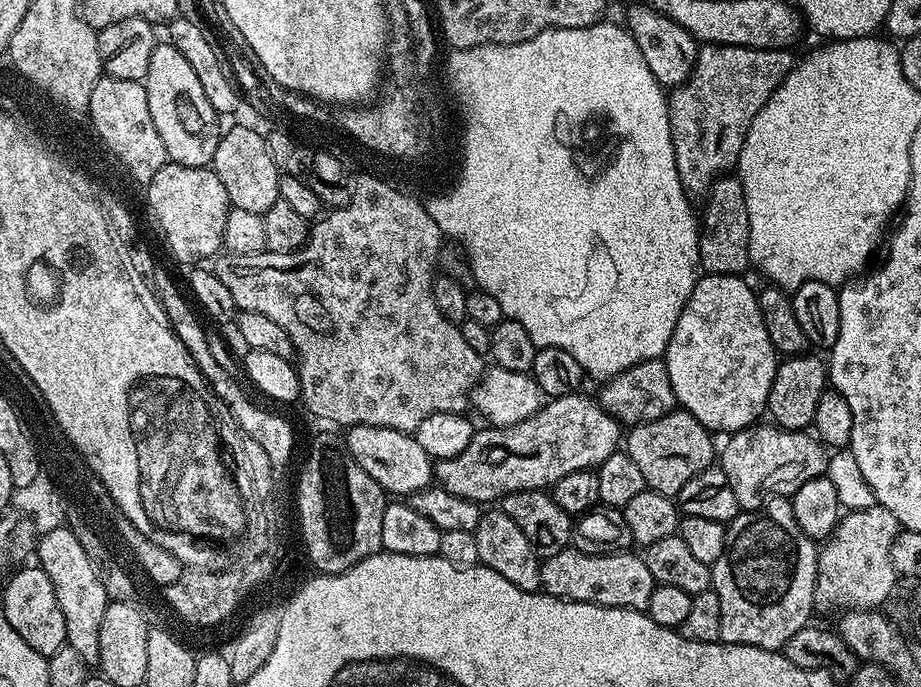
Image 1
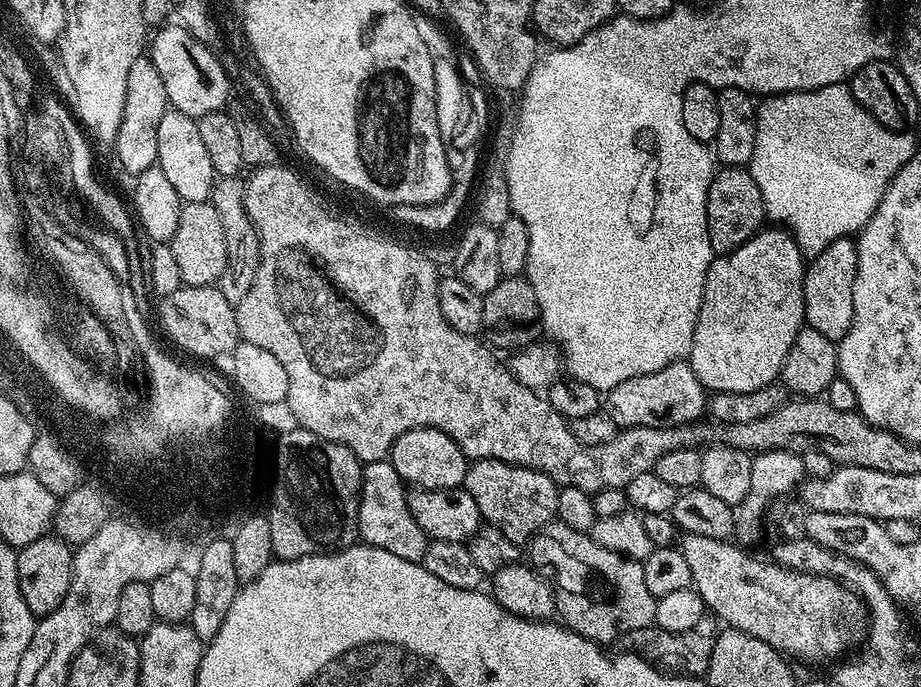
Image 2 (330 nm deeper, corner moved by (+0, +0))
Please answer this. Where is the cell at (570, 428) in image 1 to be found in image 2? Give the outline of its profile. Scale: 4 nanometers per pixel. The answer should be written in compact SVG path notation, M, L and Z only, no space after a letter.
M688 362L667 364L657 372L620 380L618 386L607 393L606 400L612 403L610 415L620 430L663 425L671 412L676 412L675 423L687 424L699 421L706 412L706 389L693 374L692 365Z

